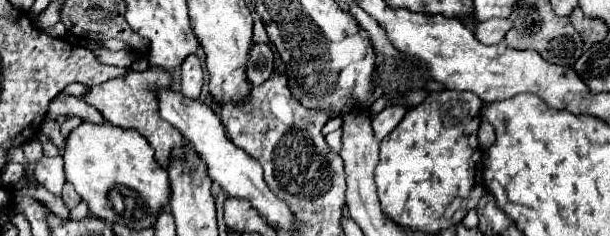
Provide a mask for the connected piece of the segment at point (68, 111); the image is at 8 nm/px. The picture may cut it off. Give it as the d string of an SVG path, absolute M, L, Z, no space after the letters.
M65 94L55 96L55 100L49 106L49 114L47 116L51 120L57 120L59 116L67 116L67 118L79 116L83 122L91 122L91 124L103 124L105 122L103 116L93 106L83 102L83 98L65 96Z

